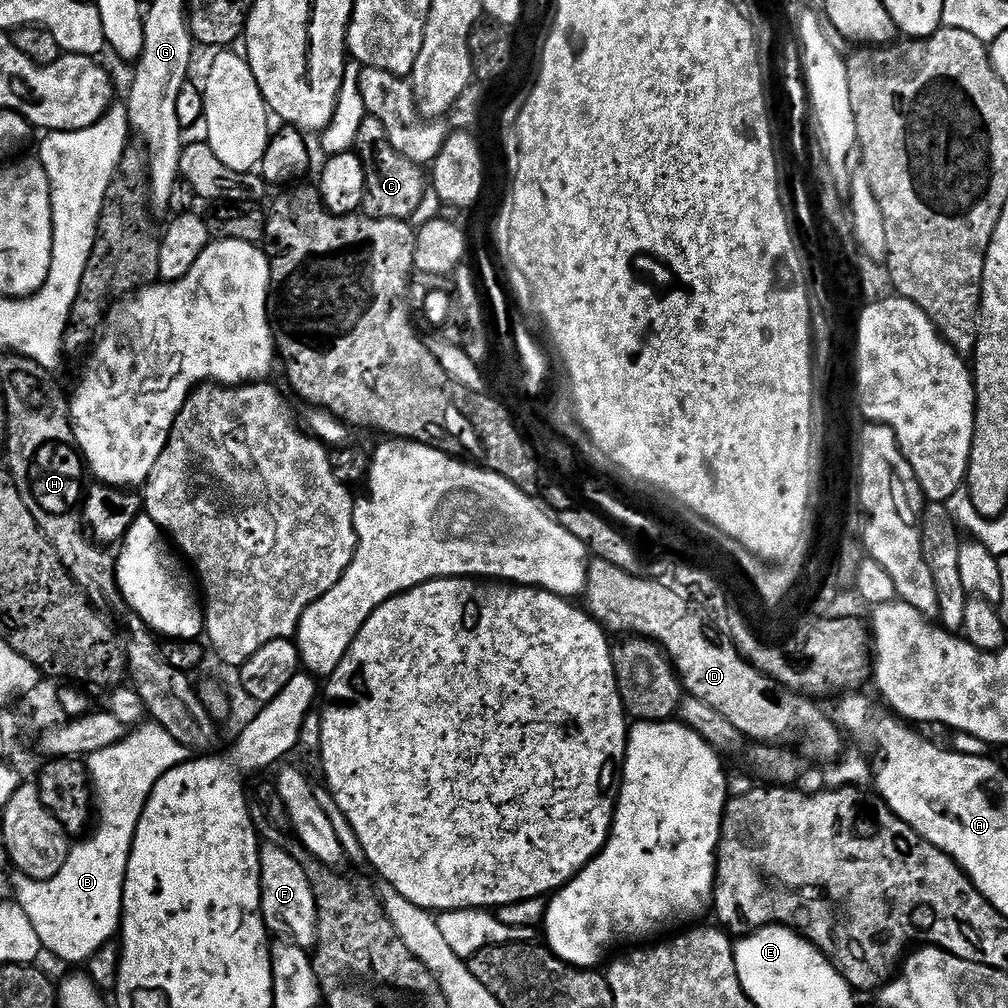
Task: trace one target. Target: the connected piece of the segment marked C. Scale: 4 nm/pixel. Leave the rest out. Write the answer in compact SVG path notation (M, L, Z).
M365 114L362 122L358 125L358 134L354 151L362 162L362 170L366 174L364 183L364 197L360 203L363 215L370 218L394 218L395 220L408 220L411 212L424 200L424 188L426 192L426 172L421 165L410 162L410 158L402 158L394 146L390 146L390 138L386 138L386 130L378 118Z

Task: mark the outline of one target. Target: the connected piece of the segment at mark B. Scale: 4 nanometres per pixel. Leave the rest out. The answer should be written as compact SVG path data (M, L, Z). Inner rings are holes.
M141 722L131 730L125 731L124 737L118 742L114 742L110 746L102 746L102 750L94 750L86 758L86 767L88 769L88 778L90 787L94 797L94 828L96 824L96 832L89 831L83 838L71 845L66 854L66 862L62 862L62 866L58 870L58 874L54 874L48 880L43 881L39 885L41 896L40 905L35 909L31 909L32 925L34 930L40 934L40 943L45 949L48 948L60 960L84 960L91 952L96 952L108 939L113 939L114 933L120 927L120 903L122 902L122 886L124 885L124 875L126 874L126 862L130 854L130 846L132 845L132 835L136 829L138 818L142 814L142 806L146 802L146 798L150 794L150 790L154 786L154 782L158 782L158 778L162 778L162 774L166 774L166 770L170 770L176 764L181 764L184 760L189 759L190 749L178 743L174 737L165 730L162 725L155 722Z

